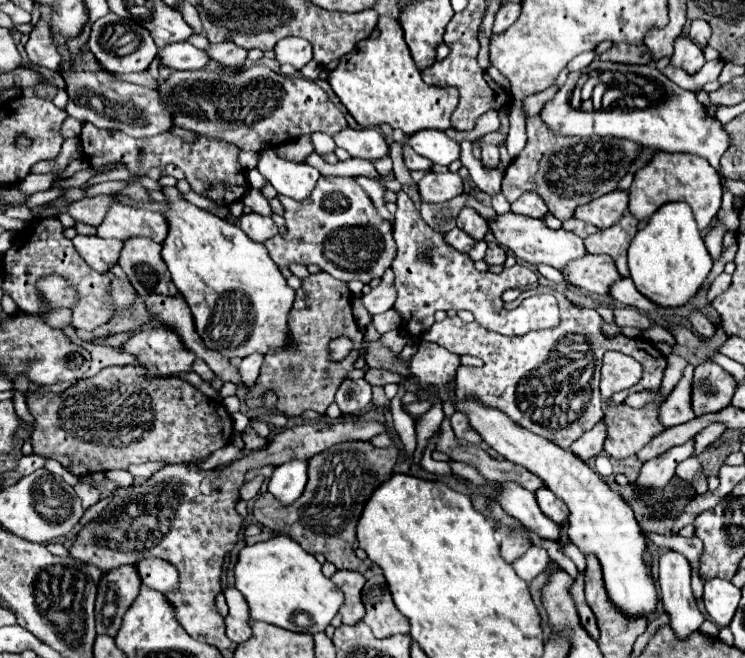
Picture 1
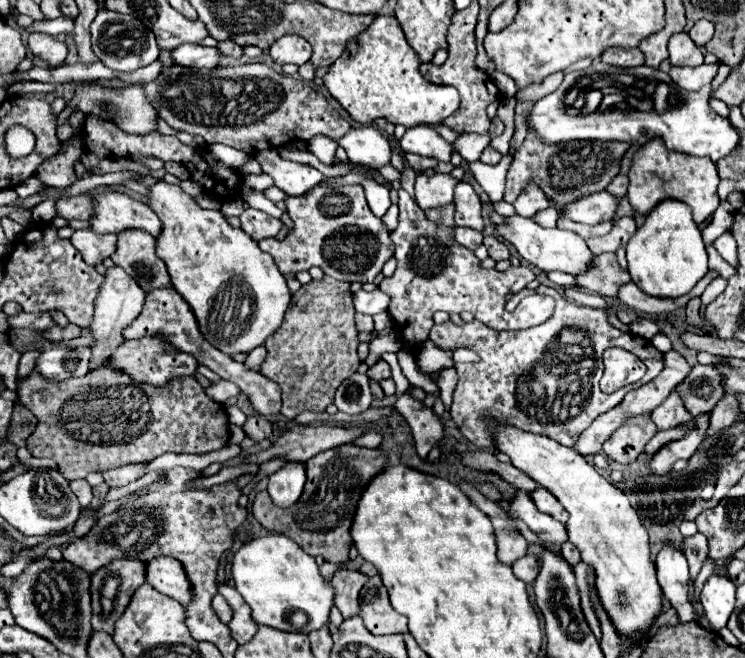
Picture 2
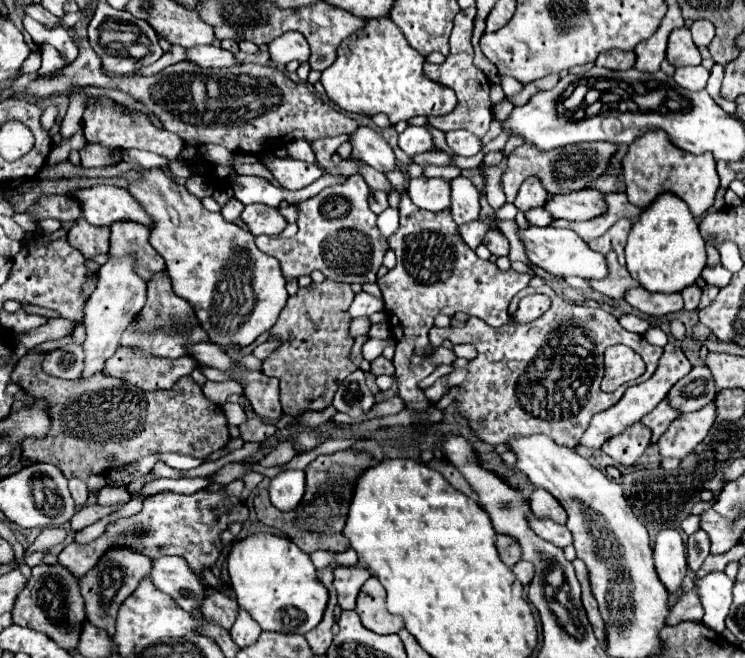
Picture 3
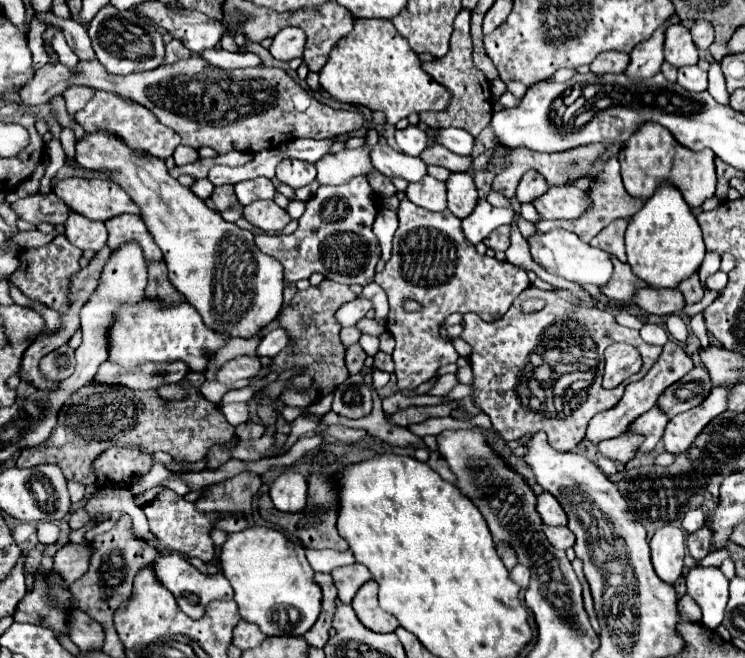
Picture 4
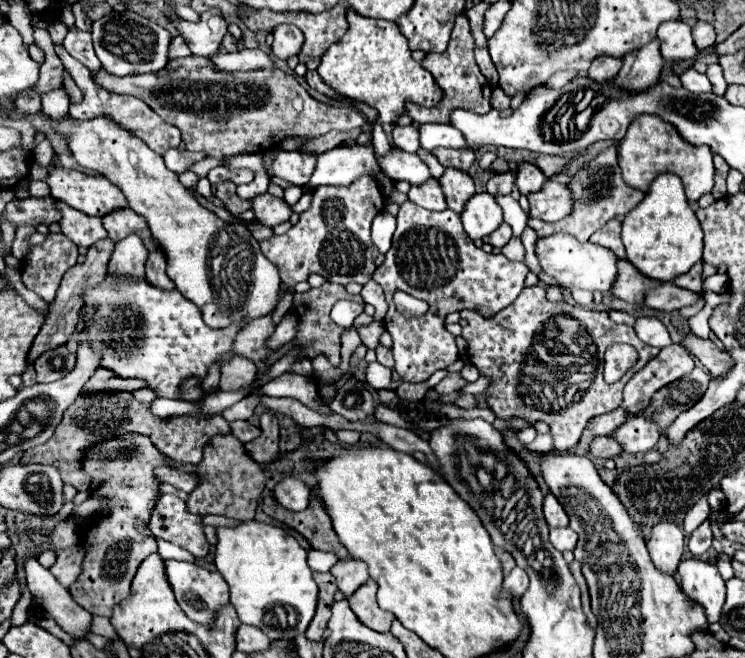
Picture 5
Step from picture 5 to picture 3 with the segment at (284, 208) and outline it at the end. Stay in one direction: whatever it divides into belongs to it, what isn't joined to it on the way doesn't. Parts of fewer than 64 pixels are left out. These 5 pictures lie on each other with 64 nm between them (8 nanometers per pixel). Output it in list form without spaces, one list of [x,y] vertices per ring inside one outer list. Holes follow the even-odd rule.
[[[266,204],[246,206],[240,218],[248,226],[248,232],[252,232],[254,236],[262,236],[262,234],[276,236],[286,228],[284,216],[280,216],[276,208],[270,208]]]

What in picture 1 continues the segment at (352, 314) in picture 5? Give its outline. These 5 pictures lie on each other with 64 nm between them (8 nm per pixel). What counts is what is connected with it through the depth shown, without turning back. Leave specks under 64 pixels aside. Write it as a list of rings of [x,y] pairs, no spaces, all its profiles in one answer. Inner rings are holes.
[[[392,268],[386,270],[386,274],[382,276],[380,284],[376,288],[372,288],[370,294],[362,296],[362,304],[366,306],[366,310],[376,316],[382,314],[386,310],[390,310],[396,302],[396,288],[394,288],[394,272]]]

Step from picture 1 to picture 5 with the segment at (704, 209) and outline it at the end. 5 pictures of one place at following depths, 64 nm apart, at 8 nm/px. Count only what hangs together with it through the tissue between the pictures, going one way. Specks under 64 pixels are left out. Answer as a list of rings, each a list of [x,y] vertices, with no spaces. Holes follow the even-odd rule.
[[[638,116],[628,132],[626,138],[618,144],[618,162],[622,168],[624,182],[640,192],[648,192],[652,180],[664,172],[672,172],[680,176],[684,184],[686,198],[690,202],[698,202],[702,194],[712,192],[714,188],[714,164],[712,164],[712,150],[706,146],[692,146],[680,138],[674,126],[666,124],[658,116]]]

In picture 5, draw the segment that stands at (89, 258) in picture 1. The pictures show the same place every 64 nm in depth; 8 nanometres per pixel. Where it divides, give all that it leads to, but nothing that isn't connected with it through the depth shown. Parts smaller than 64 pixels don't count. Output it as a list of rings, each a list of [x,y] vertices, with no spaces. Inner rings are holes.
[[[56,202],[56,204],[62,212],[62,220],[60,220],[62,234],[66,234],[76,246],[90,248],[98,240],[106,238],[106,230],[104,230],[100,218],[94,218],[94,216],[88,216],[74,208],[68,208],[68,204],[64,204],[64,202]]]

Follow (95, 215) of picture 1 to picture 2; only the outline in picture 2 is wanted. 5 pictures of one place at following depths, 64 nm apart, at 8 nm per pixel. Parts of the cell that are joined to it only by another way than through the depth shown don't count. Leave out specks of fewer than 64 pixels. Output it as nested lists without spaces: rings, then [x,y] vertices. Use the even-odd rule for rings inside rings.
[[[82,194],[68,200],[58,200],[58,214],[66,220],[90,220],[94,216],[94,198],[90,194]]]

